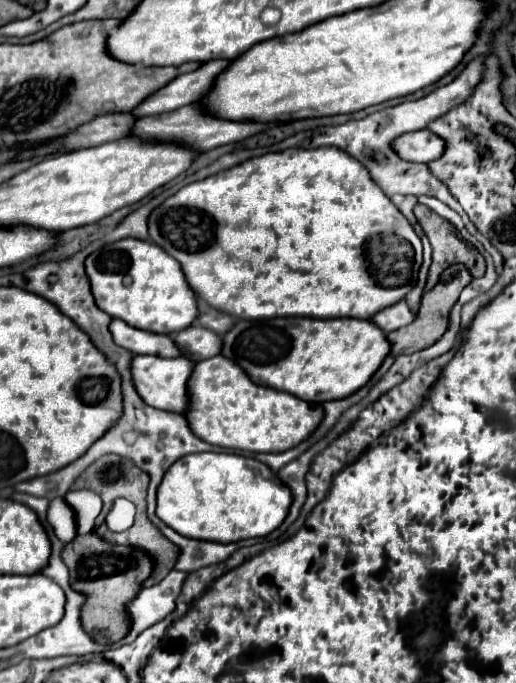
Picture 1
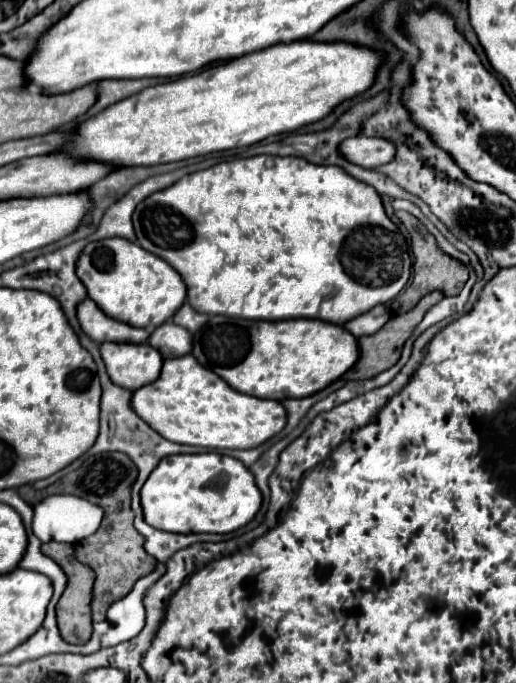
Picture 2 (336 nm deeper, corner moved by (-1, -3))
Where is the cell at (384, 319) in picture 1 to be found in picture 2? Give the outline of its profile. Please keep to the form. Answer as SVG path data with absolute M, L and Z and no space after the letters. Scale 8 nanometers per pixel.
M379 305L379 307L373 307L373 311L367 311L365 315L351 319L343 327L349 329L349 333L355 335L355 337L363 337L363 335L377 333L387 321L389 321L389 311L383 305Z

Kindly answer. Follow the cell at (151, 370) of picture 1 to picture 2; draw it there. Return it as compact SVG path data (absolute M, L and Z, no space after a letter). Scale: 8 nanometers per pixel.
M103 343L101 357L113 383L135 391L159 377L163 359L147 343Z

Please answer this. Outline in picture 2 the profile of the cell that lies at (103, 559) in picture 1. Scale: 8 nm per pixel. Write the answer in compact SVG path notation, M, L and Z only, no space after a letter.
M43 543L41 551L51 557L55 563L59 563L59 567L65 571L67 575L67 587L57 603L57 625L59 625L59 633L67 643L85 643L91 637L93 631L93 623L91 623L91 589L93 589L93 569L79 563L75 559L73 547L67 543Z

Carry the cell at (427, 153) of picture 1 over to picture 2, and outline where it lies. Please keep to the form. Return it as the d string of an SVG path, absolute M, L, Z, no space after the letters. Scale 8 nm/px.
M355 135L353 139L345 139L345 143L341 143L341 155L345 155L345 159L353 165L373 169L389 163L395 155L395 147L385 139Z

